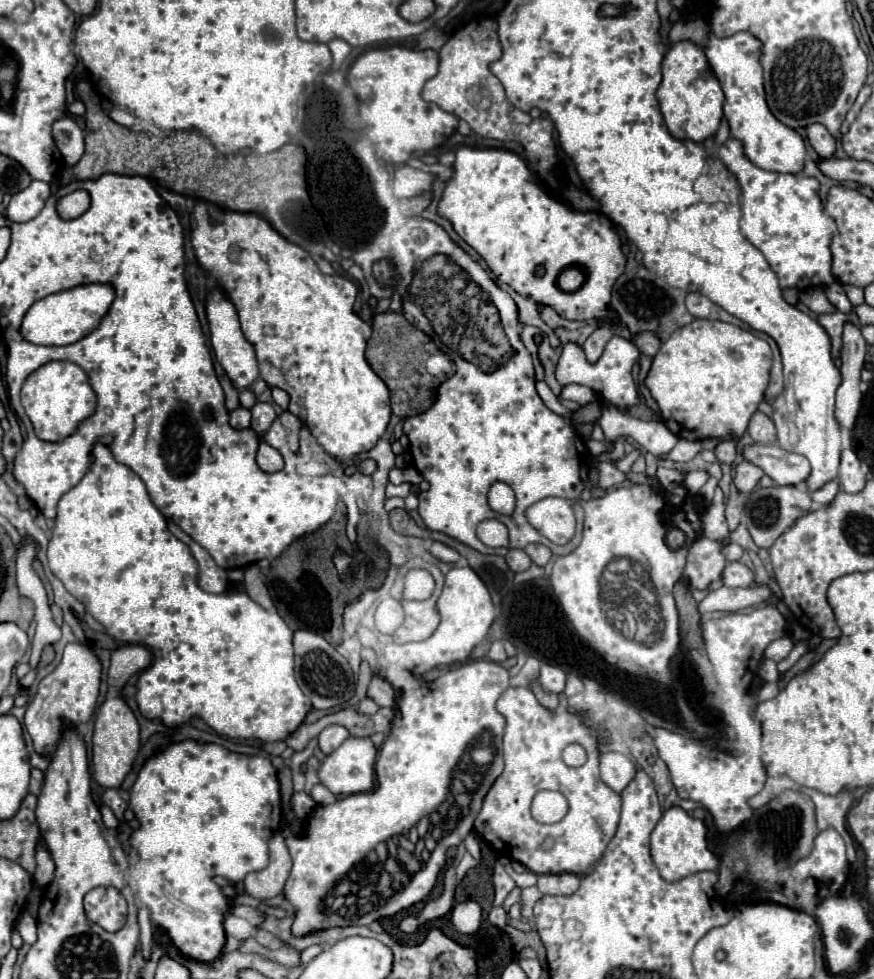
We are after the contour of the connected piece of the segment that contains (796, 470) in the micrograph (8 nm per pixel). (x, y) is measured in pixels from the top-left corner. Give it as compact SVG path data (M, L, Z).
M750 444L744 446L742 456L746 462L758 466L768 474L776 484L802 484L808 476L808 460L796 456L794 452L784 452L780 446Z

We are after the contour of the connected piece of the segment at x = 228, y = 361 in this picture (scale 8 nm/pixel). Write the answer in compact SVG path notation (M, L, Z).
M214 290L214 292L210 292L208 302L206 302L206 314L208 314L208 322L210 322L210 340L212 340L216 360L222 364L222 368L226 370L226 374L232 380L236 390L250 388L252 382L258 378L258 364L256 364L256 354L254 354L252 344L248 344L244 340L244 334L240 332L240 322L236 320L236 310L232 308L232 304L228 304L228 300L224 300L224 296L220 296L220 292Z

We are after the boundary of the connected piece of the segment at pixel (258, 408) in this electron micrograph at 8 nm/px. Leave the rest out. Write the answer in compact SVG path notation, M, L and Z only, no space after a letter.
M256 402L254 408L250 408L250 412L252 412L250 428L258 434L258 438L262 438L268 432L270 424L276 420L276 412L272 404L264 404L264 402Z

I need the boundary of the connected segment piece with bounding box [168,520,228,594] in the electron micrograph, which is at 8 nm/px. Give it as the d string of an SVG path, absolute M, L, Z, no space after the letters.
M172 520L168 522L168 530L182 540L184 544L188 544L192 556L196 558L198 566L200 566L200 576L198 576L198 584L202 590L212 592L212 594L222 594L228 588L228 572L222 570L220 566L216 566L216 562L212 560L212 556L200 546L196 544L184 530L180 530L180 526L176 526Z

